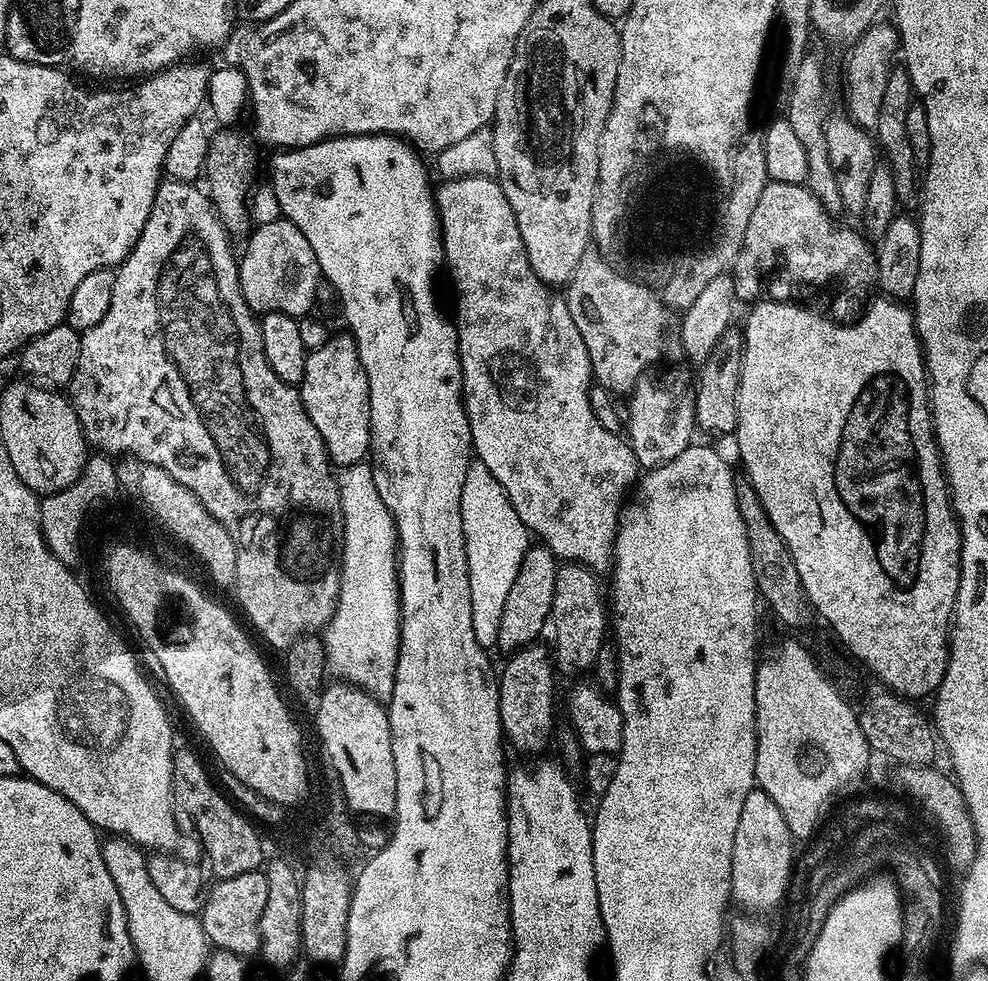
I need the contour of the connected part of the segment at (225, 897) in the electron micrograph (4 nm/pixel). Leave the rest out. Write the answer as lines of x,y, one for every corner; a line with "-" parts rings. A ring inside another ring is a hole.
257,870
216,880
213,885
212,893
204,900
204,909
198,912
209,945
230,950
245,958
255,957
260,950
260,919
266,908
267,875

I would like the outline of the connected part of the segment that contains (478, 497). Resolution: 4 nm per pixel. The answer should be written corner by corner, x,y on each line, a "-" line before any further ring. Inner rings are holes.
479,462
469,464
466,474
462,490
462,530
468,555
474,634
485,650
492,650
497,647
506,594
510,594
510,585
518,578
518,566
530,546
530,533
522,518
518,518
518,510
510,506
510,498
506,498
506,490
502,490
498,478

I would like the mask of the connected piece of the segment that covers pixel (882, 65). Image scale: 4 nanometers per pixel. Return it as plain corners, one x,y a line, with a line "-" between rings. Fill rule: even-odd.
877,22
872,24
867,30
860,35
859,38
853,40
851,44
847,45
844,56
844,108
848,119
854,123
859,124
865,130
875,129
878,122
878,105
882,102
882,93
886,86
886,78
888,71
894,66
892,55
897,55
898,45
900,42
900,35
896,33
895,23

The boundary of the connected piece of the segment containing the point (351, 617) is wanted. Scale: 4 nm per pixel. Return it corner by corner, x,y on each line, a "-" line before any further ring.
361,462
339,469
336,476
344,519
344,549
340,567
340,593
332,620
366,622
362,638
348,664
350,677
372,686
384,684
376,699
387,702
394,690
394,674
400,653
400,585
398,583
398,541
392,515
378,498
371,463

